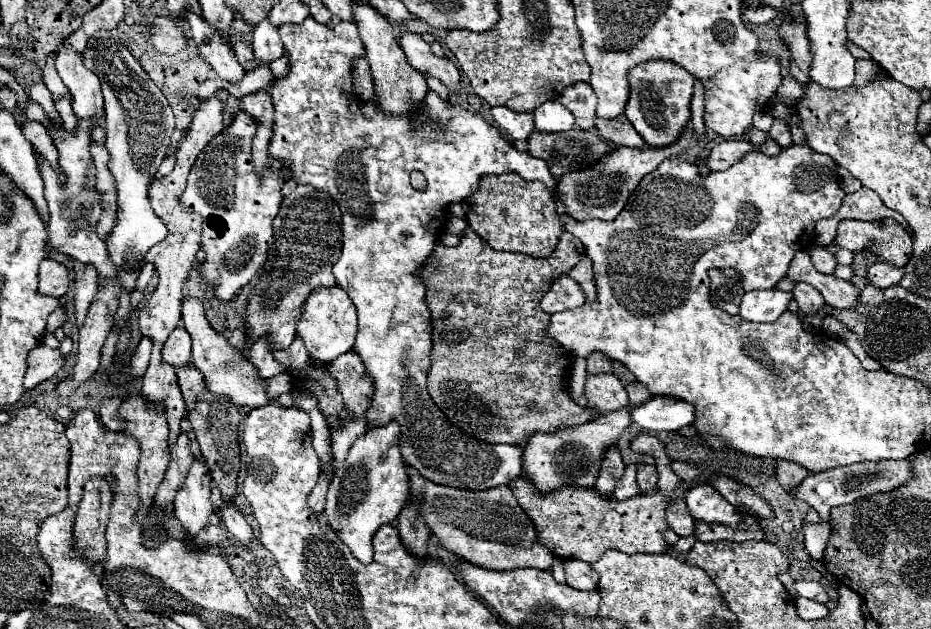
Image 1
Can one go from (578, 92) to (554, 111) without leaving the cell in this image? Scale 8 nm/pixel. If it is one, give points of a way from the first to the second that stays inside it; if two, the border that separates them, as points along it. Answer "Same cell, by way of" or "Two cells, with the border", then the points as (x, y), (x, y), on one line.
Two cells, with the border (558, 99), (573, 114), (576, 123), (575, 127)

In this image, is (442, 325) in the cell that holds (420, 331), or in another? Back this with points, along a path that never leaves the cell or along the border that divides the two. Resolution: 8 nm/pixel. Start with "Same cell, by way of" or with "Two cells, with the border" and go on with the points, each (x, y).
Two cells, with the border (421, 275), (427, 286), (426, 302), (431, 310), (431, 325), (433, 326), (432, 363), (428, 370), (427, 386)

